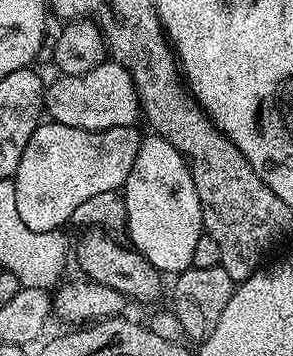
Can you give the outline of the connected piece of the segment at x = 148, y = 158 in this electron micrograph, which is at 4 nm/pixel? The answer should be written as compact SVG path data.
M146 135L135 154L135 166L127 174L123 195L127 210L125 232L131 247L162 274L180 274L193 267L195 246L205 232L205 223L189 162L183 153L162 136Z

